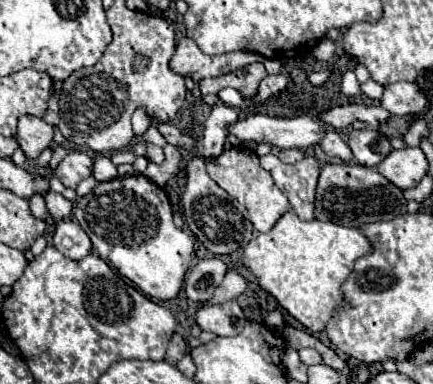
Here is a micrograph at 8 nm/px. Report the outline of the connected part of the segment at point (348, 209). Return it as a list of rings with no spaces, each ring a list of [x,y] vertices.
[[[323,165],[317,183],[315,217],[321,221],[333,221],[345,227],[359,227],[373,221],[385,221],[399,217],[407,211],[407,199],[403,191],[387,181],[377,169],[351,169],[349,165]]]

